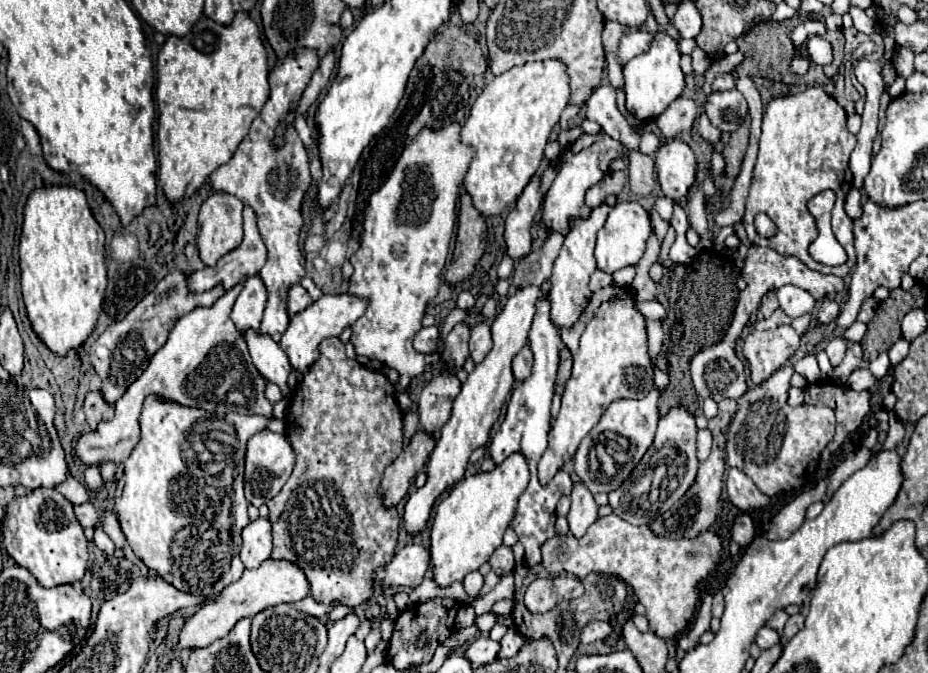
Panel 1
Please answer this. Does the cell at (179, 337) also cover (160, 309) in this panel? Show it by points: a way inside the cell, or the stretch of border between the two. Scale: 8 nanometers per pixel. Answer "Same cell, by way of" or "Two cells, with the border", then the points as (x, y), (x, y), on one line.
Two cells, with the border (149, 363), (151, 357), (165, 345), (171, 329), (173, 329), (175, 323), (183, 315), (190, 313), (197, 307), (207, 307)

